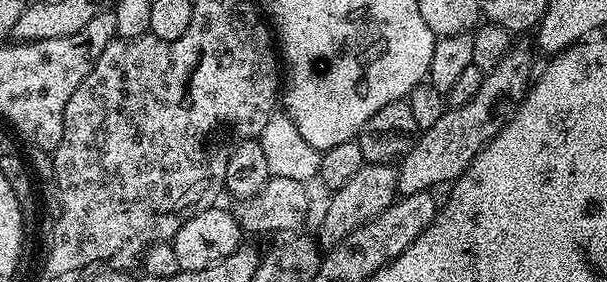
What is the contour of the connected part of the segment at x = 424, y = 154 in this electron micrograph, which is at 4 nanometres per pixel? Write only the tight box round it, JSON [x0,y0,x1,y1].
[397,44,532,194]

